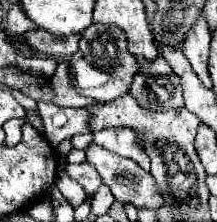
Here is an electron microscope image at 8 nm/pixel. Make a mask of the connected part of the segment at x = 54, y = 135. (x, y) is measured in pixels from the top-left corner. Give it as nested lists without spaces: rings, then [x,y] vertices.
[[[39,102],[39,114],[45,116],[43,134],[51,146],[75,134],[91,134],[91,114],[85,108],[59,108],[51,102]]]

